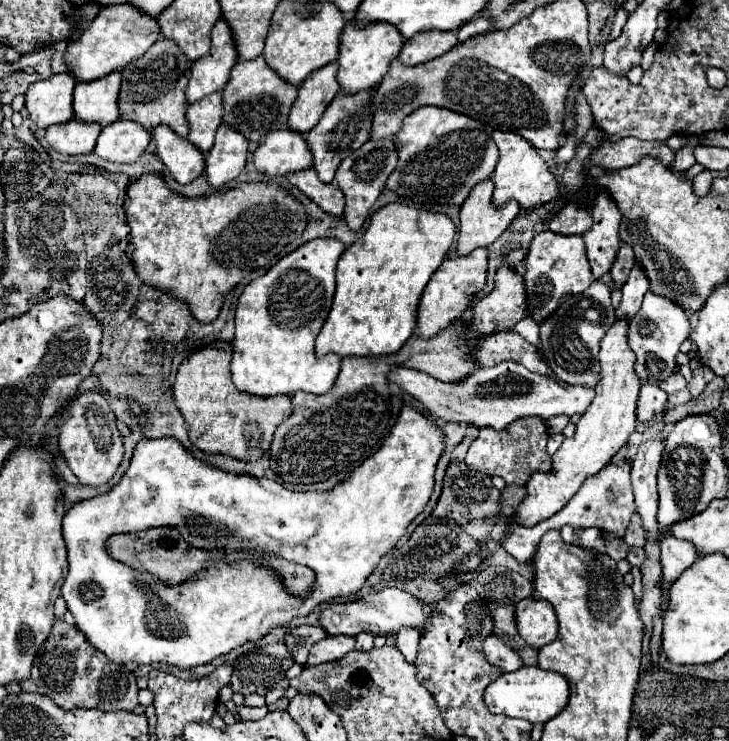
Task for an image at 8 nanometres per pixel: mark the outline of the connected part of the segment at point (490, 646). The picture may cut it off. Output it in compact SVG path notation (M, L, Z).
M489 635L485 637L483 641L483 655L485 659L489 659L491 665L495 665L499 671L503 673L509 673L509 671L517 671L523 663L517 655L517 651L509 649L501 639L497 639L495 635Z

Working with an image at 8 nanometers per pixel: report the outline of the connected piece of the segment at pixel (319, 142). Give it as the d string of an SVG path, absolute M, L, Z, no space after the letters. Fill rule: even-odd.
M363 91L361 95L337 95L325 109L321 121L307 133L307 145L313 153L313 169L317 171L323 183L331 183L333 175L347 155L355 153L365 141L371 123L371 93Z

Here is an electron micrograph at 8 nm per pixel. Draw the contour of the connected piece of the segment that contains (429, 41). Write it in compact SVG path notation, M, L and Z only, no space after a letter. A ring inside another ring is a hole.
M425 31L425 35L415 35L413 39L409 39L409 43L403 45L399 59L403 65L413 67L447 53L455 45L457 37L453 31Z

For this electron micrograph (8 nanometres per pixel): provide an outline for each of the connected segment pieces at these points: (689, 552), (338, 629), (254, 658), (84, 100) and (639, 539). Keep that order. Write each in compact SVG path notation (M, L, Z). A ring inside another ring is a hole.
M667 535L661 539L661 563L663 563L663 581L669 585L677 581L677 577L691 567L691 563L697 559L697 551L693 543L673 539Z
M397 587L381 589L351 603L331 605L321 613L321 625L329 635L359 635L363 631L371 635L397 635L401 627L415 627L423 633L427 621L429 613L425 613L425 603Z
M283 643L253 647L233 661L233 675L229 687L235 693L251 695L259 687L271 689L285 679L287 669L295 665L293 655Z
M107 75L105 79L97 79L97 83L77 83L73 93L73 117L101 127L117 121L119 85L121 75Z
M633 515L633 517L631 517L631 523L629 523L629 527L627 527L623 539L625 539L625 543L631 545L631 547L641 547L641 543L645 543L643 531L641 531L641 519L639 519L639 515Z

